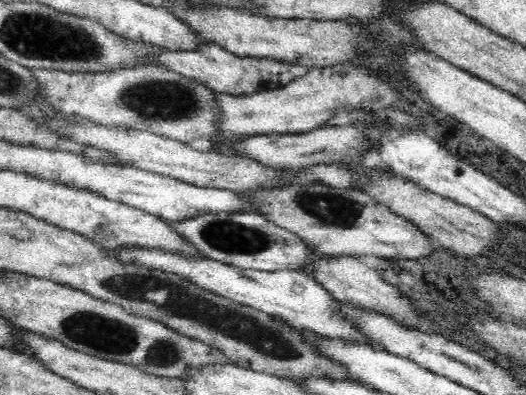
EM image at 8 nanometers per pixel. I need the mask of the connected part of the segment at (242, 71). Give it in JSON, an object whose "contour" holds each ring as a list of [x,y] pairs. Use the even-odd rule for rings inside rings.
{"contour":[[[200,42],[195,48],[185,50],[160,48],[155,54],[148,54],[143,59],[143,65],[175,71],[205,85],[211,91],[229,94],[251,94],[262,90],[275,90],[289,84],[310,69],[310,67],[294,65],[282,59],[240,57],[209,42]]]}

